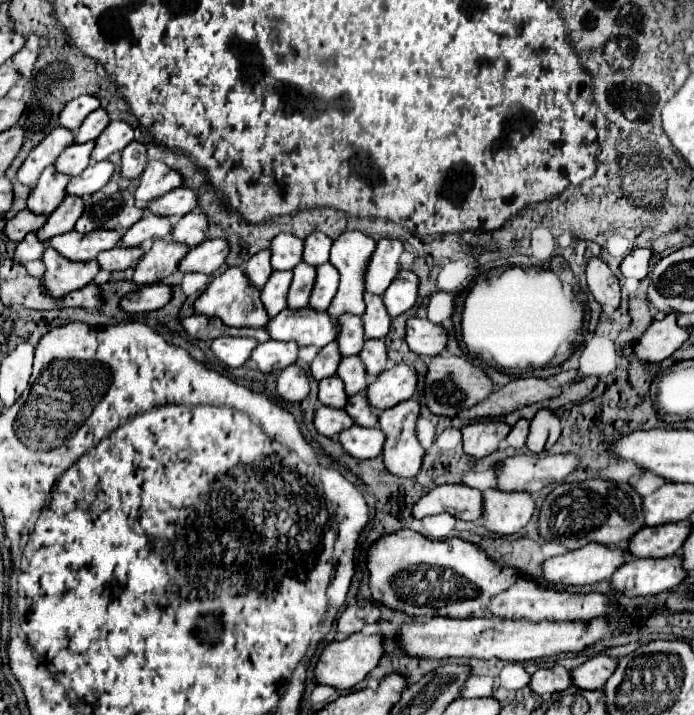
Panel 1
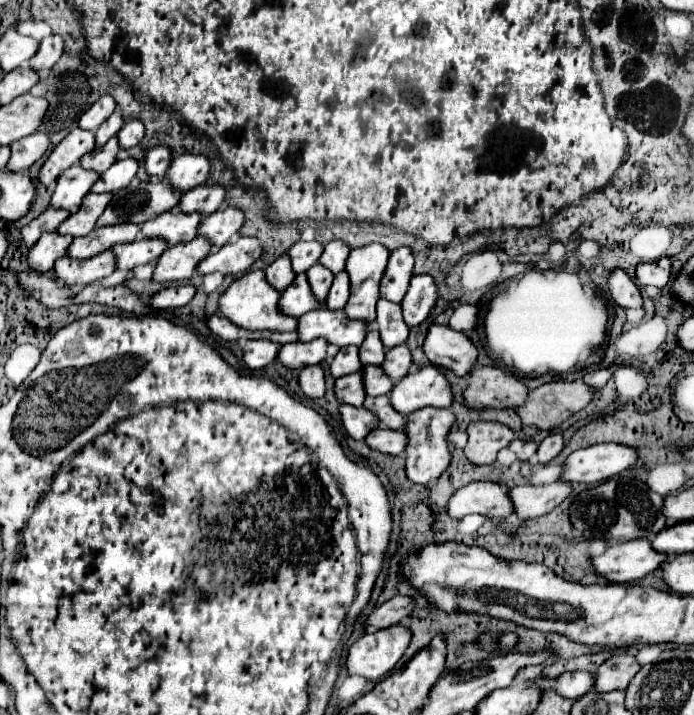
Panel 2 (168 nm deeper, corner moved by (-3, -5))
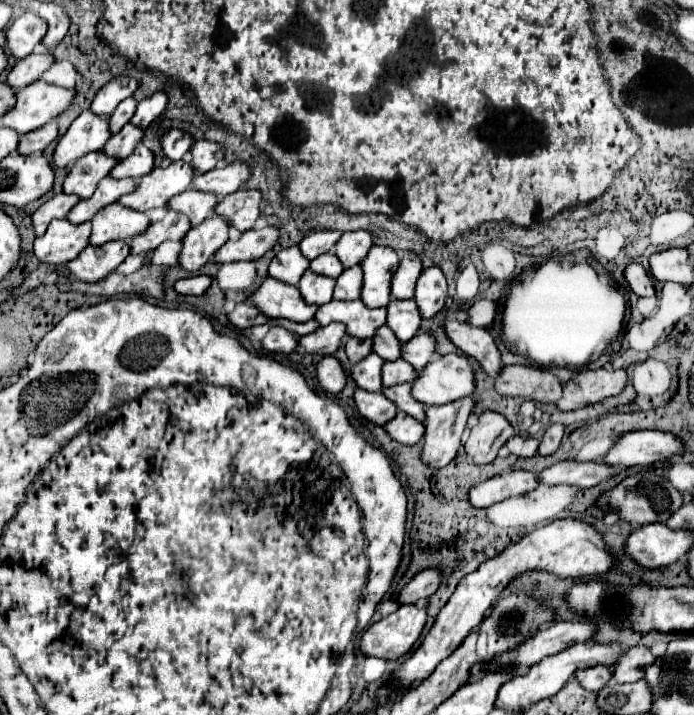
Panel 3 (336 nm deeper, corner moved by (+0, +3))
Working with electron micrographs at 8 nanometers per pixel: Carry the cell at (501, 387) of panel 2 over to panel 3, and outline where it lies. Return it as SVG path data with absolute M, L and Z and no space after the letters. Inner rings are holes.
M506 365L496 377L496 391L500 395L524 397L538 403L556 403L562 397L564 381L540 367Z

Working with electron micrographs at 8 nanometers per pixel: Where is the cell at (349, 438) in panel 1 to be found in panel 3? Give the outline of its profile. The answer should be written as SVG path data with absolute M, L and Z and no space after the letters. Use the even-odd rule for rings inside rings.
M398 411L394 421L388 421L384 429L390 433L390 437L394 437L394 441L402 445L414 445L424 437L424 423L402 411Z

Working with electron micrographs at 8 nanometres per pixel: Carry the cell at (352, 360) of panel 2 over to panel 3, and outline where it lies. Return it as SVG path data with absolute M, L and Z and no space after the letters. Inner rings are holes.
M348 337L348 341L346 341L346 353L348 353L348 359L350 359L352 363L362 361L366 355L372 353L372 339Z

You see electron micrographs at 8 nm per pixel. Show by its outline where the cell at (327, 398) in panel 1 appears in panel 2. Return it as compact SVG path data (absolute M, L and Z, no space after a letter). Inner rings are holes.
M361 371L339 377L335 381L335 395L341 403L361 407L363 399L365 399L365 391L363 391L363 385L361 385Z

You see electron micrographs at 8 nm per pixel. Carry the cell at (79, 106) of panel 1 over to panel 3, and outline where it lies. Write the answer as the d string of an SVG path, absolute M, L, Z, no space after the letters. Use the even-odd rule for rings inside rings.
M126 75L114 77L112 81L108 81L96 93L90 109L94 113L100 113L104 117L110 117L114 113L114 109L118 107L118 103L124 101L124 99L128 99L128 97L132 97L138 87L140 87L140 83L136 79L132 79L132 77L126 77Z

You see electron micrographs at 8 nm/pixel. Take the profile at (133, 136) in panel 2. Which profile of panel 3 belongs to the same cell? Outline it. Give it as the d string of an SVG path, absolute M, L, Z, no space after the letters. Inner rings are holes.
M158 91L146 99L142 99L138 103L138 109L136 109L136 115L132 117L132 123L138 125L138 127L148 127L156 117L160 117L164 113L168 105L168 95L164 91Z

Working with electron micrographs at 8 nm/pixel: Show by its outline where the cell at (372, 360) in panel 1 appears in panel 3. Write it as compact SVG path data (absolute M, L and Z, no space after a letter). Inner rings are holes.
M420 333L402 345L402 359L408 361L416 371L422 371L432 355L436 353L436 339L430 333Z

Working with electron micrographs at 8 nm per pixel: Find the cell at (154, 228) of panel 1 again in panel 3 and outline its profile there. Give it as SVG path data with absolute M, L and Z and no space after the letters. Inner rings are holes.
M198 189L180 193L178 197L174 197L174 201L170 201L170 209L186 213L192 225L200 225L216 205L218 197L214 193L204 193Z

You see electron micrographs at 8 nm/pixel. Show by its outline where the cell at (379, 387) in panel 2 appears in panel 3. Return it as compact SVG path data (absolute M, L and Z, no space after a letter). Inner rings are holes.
M404 359L398 361L386 361L384 369L382 369L382 381L384 387L392 387L392 385L400 385L404 381L412 383L418 377L416 369L412 365L408 365Z

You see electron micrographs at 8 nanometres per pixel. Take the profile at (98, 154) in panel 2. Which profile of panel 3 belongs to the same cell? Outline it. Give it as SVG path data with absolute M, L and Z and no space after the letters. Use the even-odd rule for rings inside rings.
M128 123L128 125L124 125L124 129L120 133L110 137L108 145L102 151L114 153L114 157L118 157L118 159L126 159L128 155L132 155L132 151L142 141L142 137L144 137L144 129Z

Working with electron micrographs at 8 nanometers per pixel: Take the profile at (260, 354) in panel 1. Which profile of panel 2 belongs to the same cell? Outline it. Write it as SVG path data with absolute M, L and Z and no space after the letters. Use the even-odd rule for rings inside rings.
M313 339L309 343L287 343L279 349L277 361L281 361L281 365L289 369L317 365L325 359L325 351L327 351L327 341L321 339Z

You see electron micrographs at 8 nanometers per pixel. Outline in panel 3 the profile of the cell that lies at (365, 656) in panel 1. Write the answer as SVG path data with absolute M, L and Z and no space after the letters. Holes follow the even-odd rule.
M402 605L396 613L368 627L368 631L362 635L362 653L388 661L398 659L414 647L426 621L426 609L416 605Z

